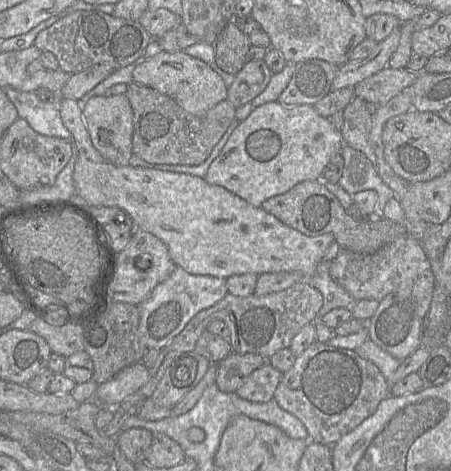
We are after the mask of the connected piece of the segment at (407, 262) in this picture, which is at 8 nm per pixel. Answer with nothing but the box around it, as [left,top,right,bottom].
[330,234,435,320]

